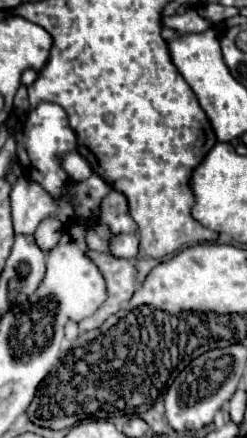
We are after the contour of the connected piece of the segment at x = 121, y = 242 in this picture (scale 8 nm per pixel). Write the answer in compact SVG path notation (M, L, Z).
M112 235L110 239L110 253L120 259L134 259L138 241L136 235Z

